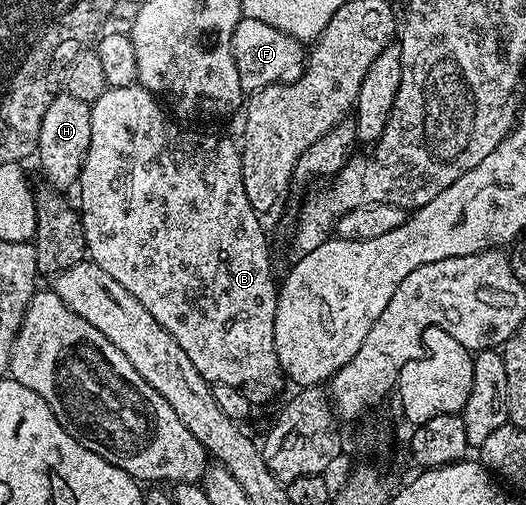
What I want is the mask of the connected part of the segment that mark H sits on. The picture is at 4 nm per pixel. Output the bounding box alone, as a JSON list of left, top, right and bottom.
[35,92,91,191]

